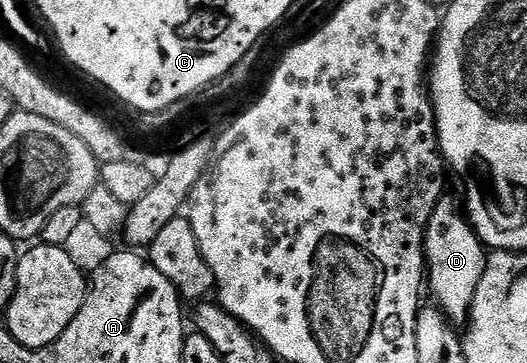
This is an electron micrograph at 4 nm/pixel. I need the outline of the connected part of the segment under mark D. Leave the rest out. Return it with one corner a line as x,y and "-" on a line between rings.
441,199
430,215
430,223
424,236
424,259
426,262
426,285
432,288
431,299
441,313
452,323
467,322
472,312
478,283
486,271
488,253
480,237
472,229
465,210
449,199

